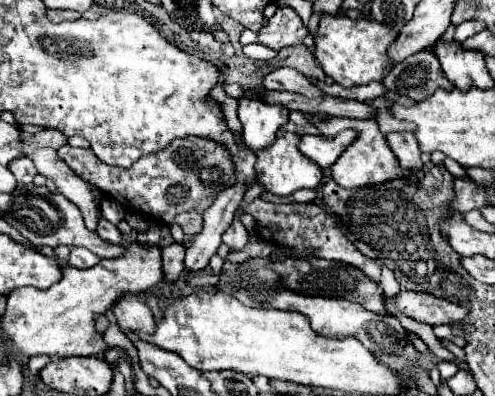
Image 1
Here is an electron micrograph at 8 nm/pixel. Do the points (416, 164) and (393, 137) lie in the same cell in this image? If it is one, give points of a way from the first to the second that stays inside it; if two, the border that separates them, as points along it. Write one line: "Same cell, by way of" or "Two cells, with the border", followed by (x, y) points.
Same cell, by way of (404, 150)

